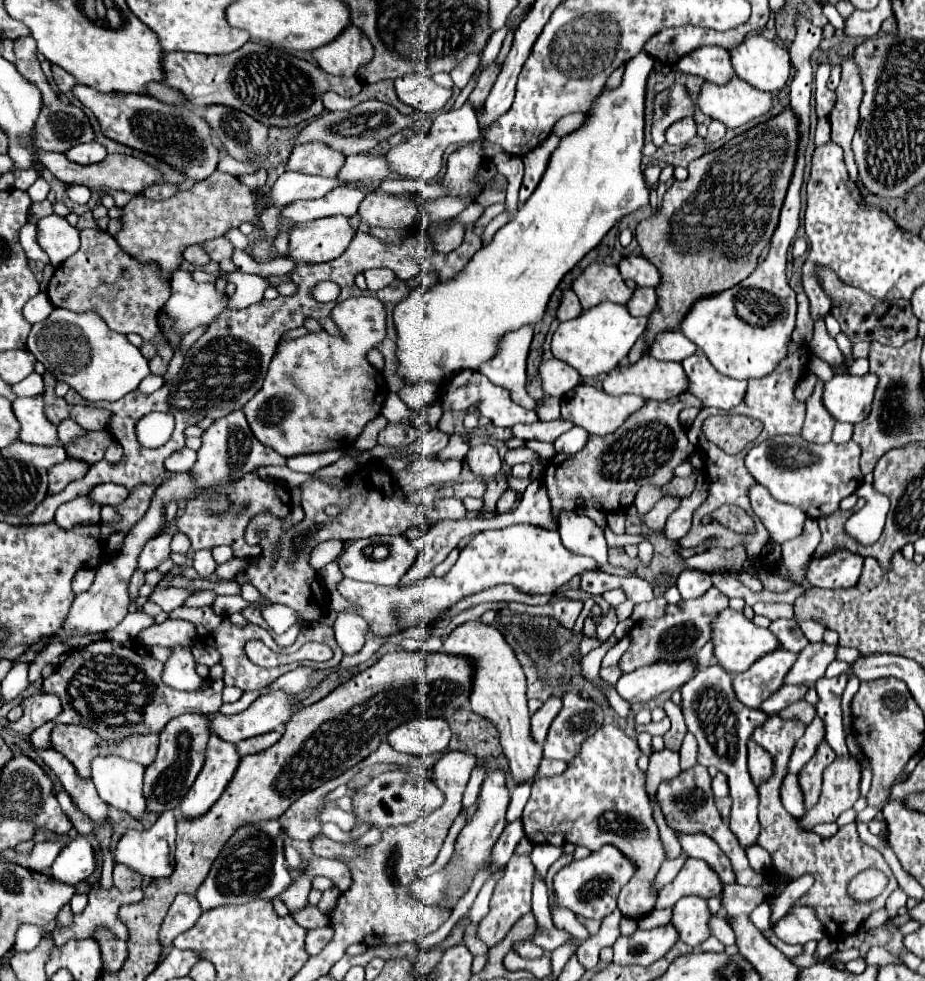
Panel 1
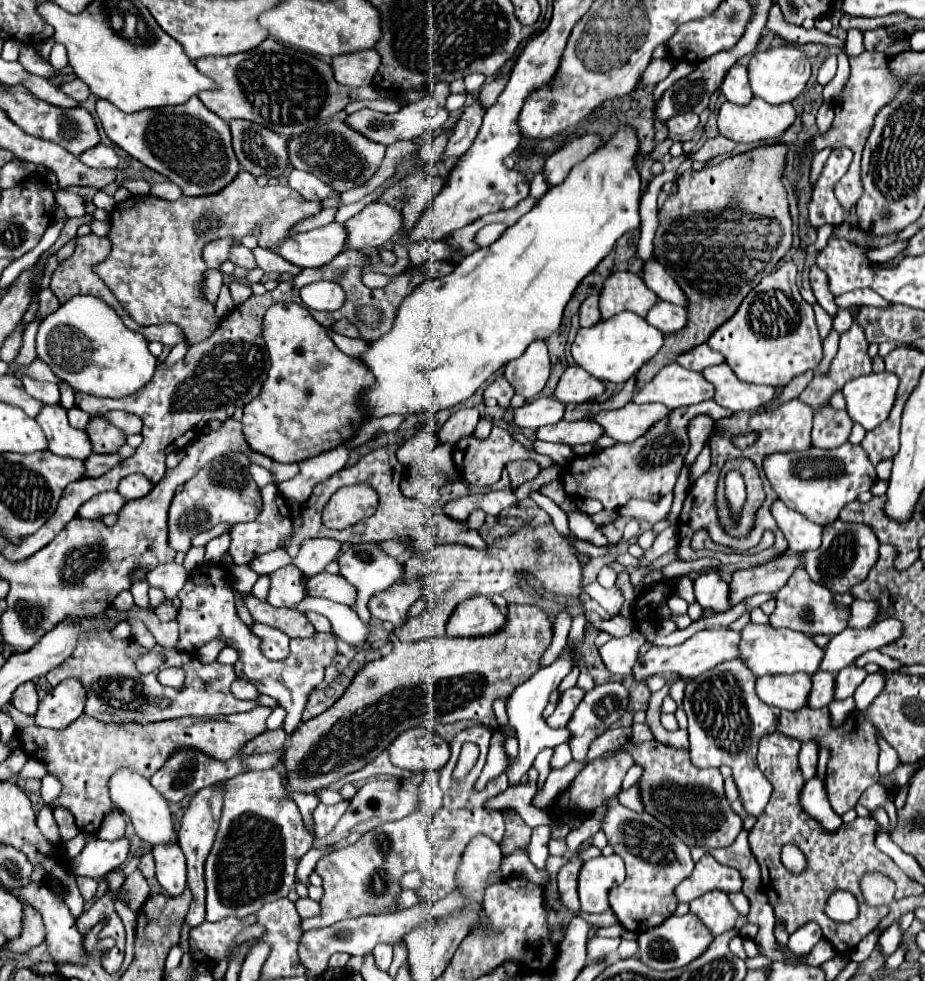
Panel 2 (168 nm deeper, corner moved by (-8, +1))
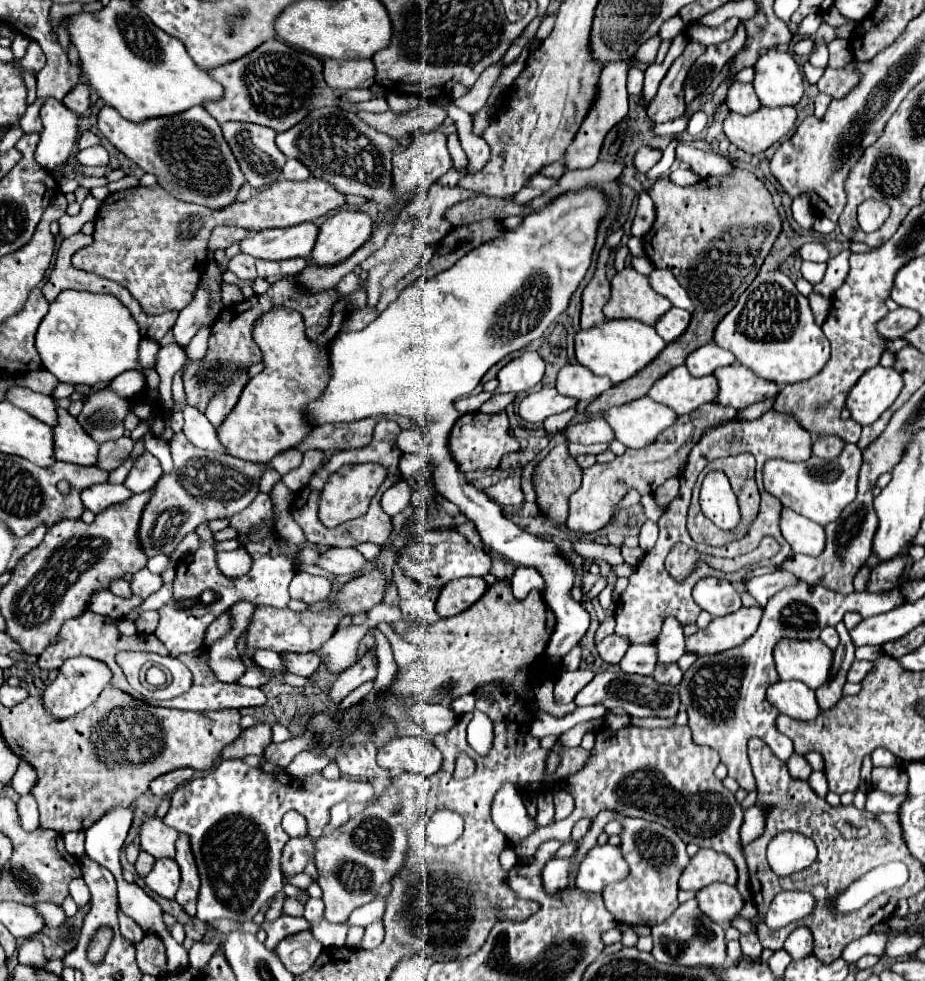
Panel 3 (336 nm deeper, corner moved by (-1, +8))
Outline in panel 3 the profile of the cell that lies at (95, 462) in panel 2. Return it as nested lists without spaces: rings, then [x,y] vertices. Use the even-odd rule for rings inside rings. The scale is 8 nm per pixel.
[[[120,437],[116,441],[106,441],[100,447],[100,461],[98,467],[104,471],[114,471],[118,469],[132,453],[134,441],[130,437]]]

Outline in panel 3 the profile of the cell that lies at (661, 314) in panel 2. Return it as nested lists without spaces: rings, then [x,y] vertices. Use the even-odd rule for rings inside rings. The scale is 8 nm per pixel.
[[[672,307],[664,317],[660,317],[660,321],[656,323],[656,331],[666,343],[672,343],[686,331],[688,323],[690,323],[690,313],[684,309]]]

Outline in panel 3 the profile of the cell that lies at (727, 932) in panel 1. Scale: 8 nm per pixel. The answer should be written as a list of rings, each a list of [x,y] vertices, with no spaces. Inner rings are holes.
[[[750,931],[746,935],[740,935],[740,945],[742,945],[742,953],[750,959],[758,959],[762,953],[762,945],[756,937],[756,931]]]

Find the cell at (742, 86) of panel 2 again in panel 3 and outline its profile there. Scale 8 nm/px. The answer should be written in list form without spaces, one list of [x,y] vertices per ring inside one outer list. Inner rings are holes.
[[[732,83],[728,87],[726,105],[732,113],[740,113],[740,115],[752,115],[762,107],[762,103],[756,97],[756,91],[750,83]]]

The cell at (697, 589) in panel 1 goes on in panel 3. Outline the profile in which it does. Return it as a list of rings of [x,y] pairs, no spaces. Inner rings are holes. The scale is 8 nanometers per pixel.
[[[714,577],[702,579],[694,587],[694,601],[708,611],[712,617],[724,617],[728,613],[734,613],[742,607],[738,591],[728,581],[720,581]]]

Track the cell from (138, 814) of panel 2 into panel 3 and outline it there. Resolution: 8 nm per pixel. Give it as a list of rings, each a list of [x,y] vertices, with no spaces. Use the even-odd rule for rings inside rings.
[[[150,815],[150,817],[144,817],[142,829],[140,829],[140,841],[142,841],[142,849],[146,853],[150,853],[152,857],[174,859],[178,833],[176,833],[176,829],[164,825],[162,819]]]

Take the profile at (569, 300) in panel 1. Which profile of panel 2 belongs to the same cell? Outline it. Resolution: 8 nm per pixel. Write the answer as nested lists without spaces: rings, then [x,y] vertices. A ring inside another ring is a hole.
[[[591,294],[583,300],[581,308],[579,308],[579,324],[581,326],[593,326],[595,322],[599,322],[599,308],[597,308],[597,300],[599,296],[597,294]]]

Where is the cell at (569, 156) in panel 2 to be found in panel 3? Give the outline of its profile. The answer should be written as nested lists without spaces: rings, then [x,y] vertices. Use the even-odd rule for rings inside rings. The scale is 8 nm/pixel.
[[[630,57],[626,61],[612,61],[606,65],[604,73],[600,75],[600,93],[594,101],[594,107],[590,109],[588,117],[584,119],[578,135],[574,137],[572,145],[568,147],[566,151],[566,157],[564,157],[564,163],[568,167],[568,171],[572,169],[588,169],[592,167],[596,161],[598,161],[598,155],[600,155],[600,147],[602,147],[602,141],[606,137],[606,133],[622,119],[626,117],[628,113],[628,93],[626,93],[626,77],[628,77],[628,71],[632,67],[638,67],[640,71],[646,71],[646,63],[638,61],[636,57]]]

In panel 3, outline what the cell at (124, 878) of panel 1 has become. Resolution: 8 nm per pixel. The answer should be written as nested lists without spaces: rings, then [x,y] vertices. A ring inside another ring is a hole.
[[[140,853],[140,857],[138,857],[138,861],[136,861],[136,873],[140,875],[140,877],[146,877],[148,873],[150,873],[150,869],[154,867],[154,857],[152,855],[148,855],[148,853]]]

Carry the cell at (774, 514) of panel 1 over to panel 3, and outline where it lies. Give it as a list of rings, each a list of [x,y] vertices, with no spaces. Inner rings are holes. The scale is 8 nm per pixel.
[[[786,507],[782,517],[782,535],[790,543],[792,553],[816,557],[824,551],[824,543],[826,543],[824,527],[814,521],[808,521],[806,517],[800,517],[798,513]]]

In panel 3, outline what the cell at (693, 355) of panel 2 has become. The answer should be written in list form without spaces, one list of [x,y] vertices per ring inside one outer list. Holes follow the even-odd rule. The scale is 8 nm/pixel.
[[[712,343],[696,349],[696,353],[688,357],[686,367],[694,377],[704,377],[704,375],[712,375],[718,367],[726,367],[734,363],[736,363],[736,357],[730,351]]]

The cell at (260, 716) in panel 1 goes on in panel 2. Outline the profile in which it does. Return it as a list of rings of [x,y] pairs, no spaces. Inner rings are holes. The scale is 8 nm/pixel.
[[[5,704],[3,710],[7,710],[15,724],[17,724],[17,736],[23,742],[23,750],[33,758],[39,758],[47,764],[49,774],[57,776],[63,784],[63,794],[51,802],[51,808],[63,806],[71,810],[75,816],[75,822],[81,832],[97,832],[101,826],[101,818],[113,810],[113,802],[107,792],[107,780],[111,772],[115,772],[121,766],[135,768],[143,776],[151,778],[167,760],[175,748],[199,748],[201,752],[207,752],[209,756],[215,756],[217,760],[229,760],[239,750],[253,740],[255,736],[263,734],[267,730],[267,718],[273,712],[271,708],[257,706],[243,714],[231,714],[231,716],[185,716],[159,722],[159,724],[103,724],[89,716],[79,716],[73,724],[69,724],[63,730],[53,728],[37,728],[33,724],[33,716],[21,714],[11,704]]]

